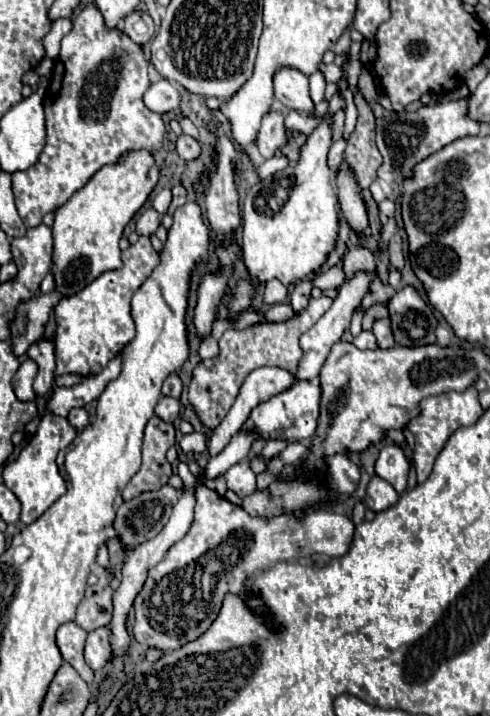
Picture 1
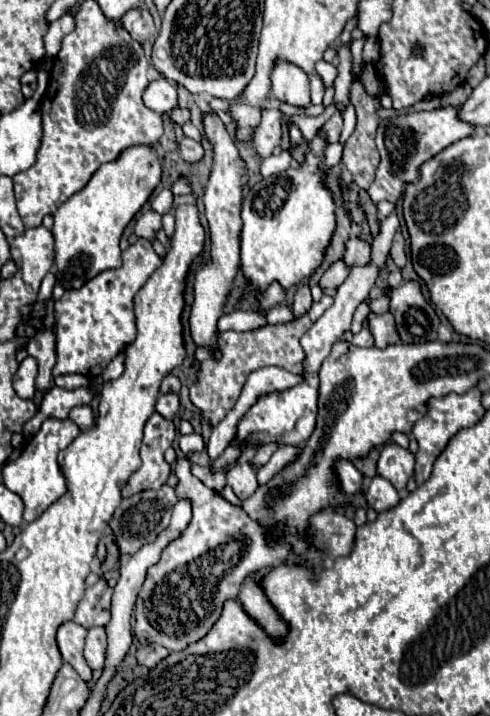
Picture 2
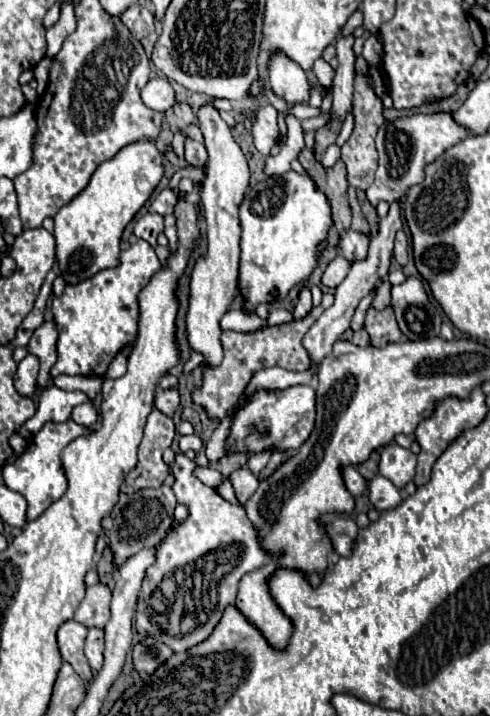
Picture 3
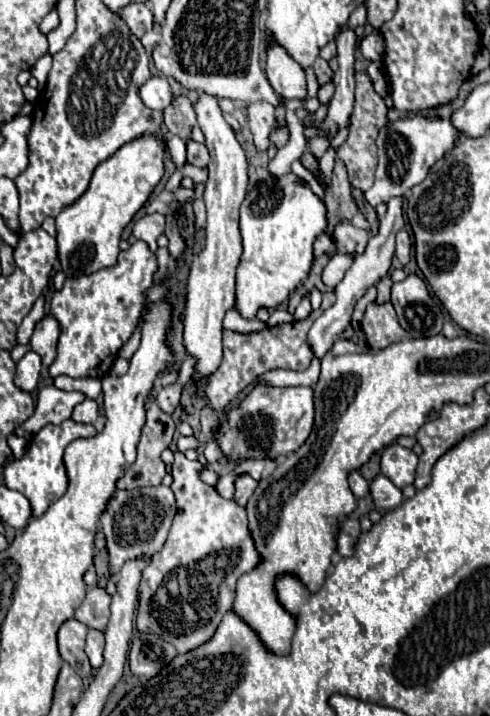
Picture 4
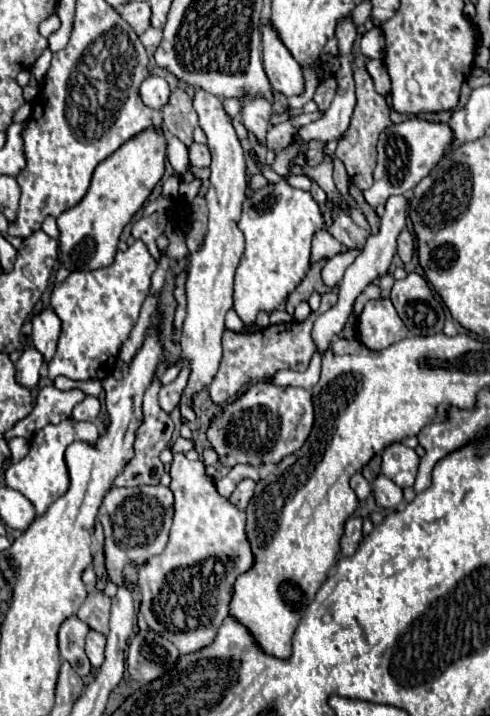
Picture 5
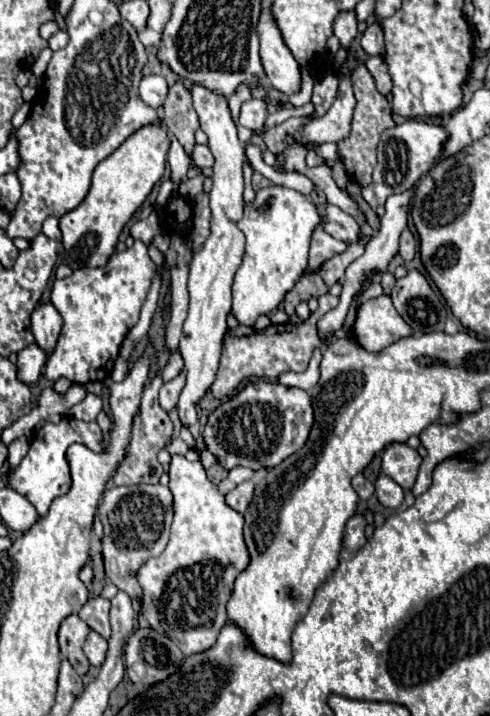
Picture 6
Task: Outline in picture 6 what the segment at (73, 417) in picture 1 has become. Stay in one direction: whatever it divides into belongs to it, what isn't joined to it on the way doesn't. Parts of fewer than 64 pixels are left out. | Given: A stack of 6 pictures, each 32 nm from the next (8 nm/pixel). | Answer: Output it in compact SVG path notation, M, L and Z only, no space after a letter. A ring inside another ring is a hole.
M86 394L86 398L72 408L72 416L74 416L76 420L94 422L100 410L102 410L102 400L100 400L100 396L96 396L96 394Z

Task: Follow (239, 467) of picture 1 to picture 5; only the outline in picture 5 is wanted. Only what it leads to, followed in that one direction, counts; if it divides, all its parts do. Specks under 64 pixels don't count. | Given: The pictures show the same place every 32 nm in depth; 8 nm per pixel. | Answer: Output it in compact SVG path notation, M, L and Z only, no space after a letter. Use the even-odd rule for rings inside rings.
M244 478L242 482L238 482L238 486L236 486L234 494L230 496L230 502L244 510L244 508L248 506L248 500L250 500L250 498L252 498L252 494L254 494L254 488L256 488L256 482L254 482L254 480L250 480L250 478Z

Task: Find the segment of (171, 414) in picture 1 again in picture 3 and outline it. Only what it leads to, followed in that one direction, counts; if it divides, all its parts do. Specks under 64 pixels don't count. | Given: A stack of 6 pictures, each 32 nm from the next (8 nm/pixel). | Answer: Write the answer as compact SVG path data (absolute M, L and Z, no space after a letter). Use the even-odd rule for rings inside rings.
M170 388L170 390L158 390L156 392L156 408L162 414L166 414L166 416L172 416L176 412L178 402L180 402L180 394L174 388Z

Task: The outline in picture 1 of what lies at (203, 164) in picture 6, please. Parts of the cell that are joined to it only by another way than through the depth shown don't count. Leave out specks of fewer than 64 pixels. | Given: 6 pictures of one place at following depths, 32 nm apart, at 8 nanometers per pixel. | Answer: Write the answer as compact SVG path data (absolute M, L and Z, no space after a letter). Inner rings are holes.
M180 134L180 136L176 138L176 152L178 152L178 156L184 158L184 160L194 160L194 158L198 158L198 154L200 154L200 146L198 146L198 142L196 142L192 136Z

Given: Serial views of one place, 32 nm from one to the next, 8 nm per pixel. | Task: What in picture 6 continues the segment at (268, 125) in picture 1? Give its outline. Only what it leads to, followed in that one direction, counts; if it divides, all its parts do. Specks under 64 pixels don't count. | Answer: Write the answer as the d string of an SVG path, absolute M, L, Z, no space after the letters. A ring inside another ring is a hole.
M252 98L252 100L242 104L238 122L242 126L246 126L248 130L252 130L252 132L262 136L264 130L266 130L266 126L264 126L266 118L268 118L268 102L260 100L260 98Z

